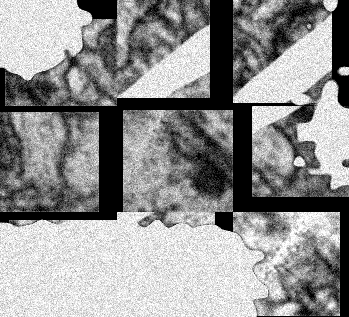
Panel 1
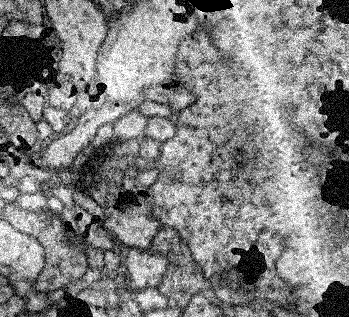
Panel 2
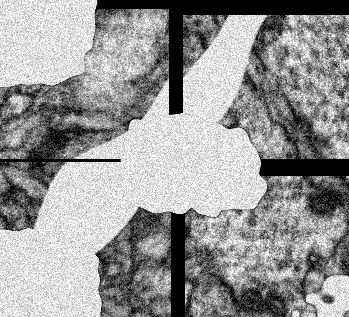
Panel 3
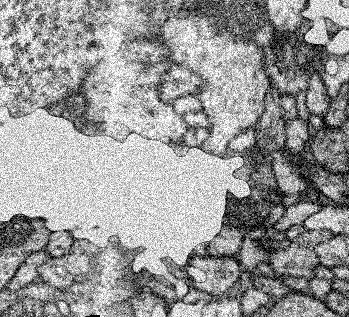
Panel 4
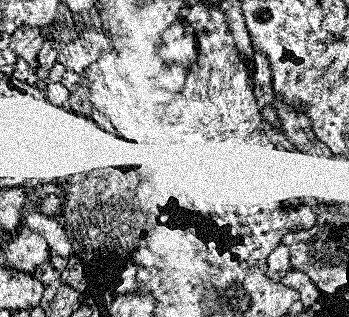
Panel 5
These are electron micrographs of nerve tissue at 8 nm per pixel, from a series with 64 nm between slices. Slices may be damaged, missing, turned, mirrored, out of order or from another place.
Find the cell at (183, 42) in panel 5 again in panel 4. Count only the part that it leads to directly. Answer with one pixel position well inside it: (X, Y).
(181, 82)

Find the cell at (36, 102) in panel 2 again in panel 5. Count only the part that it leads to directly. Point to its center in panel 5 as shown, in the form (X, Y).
(47, 57)

